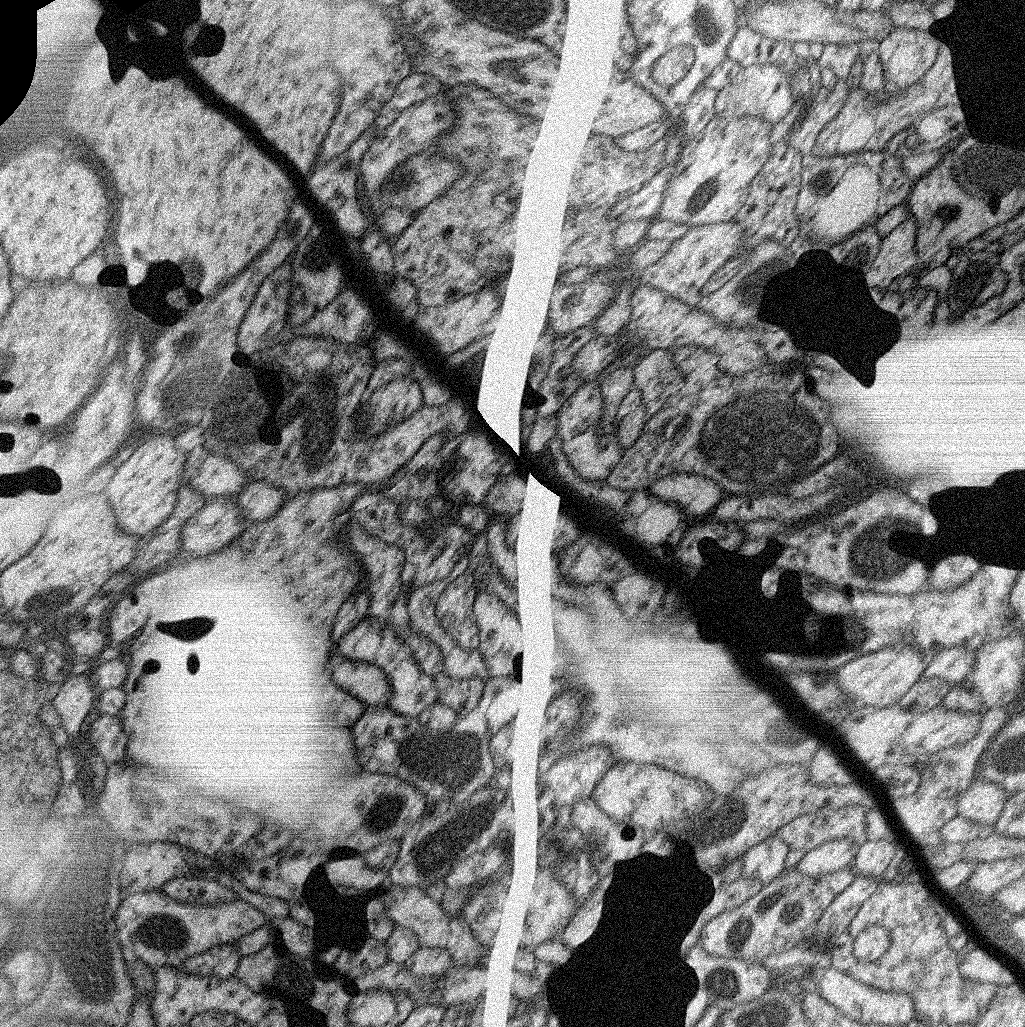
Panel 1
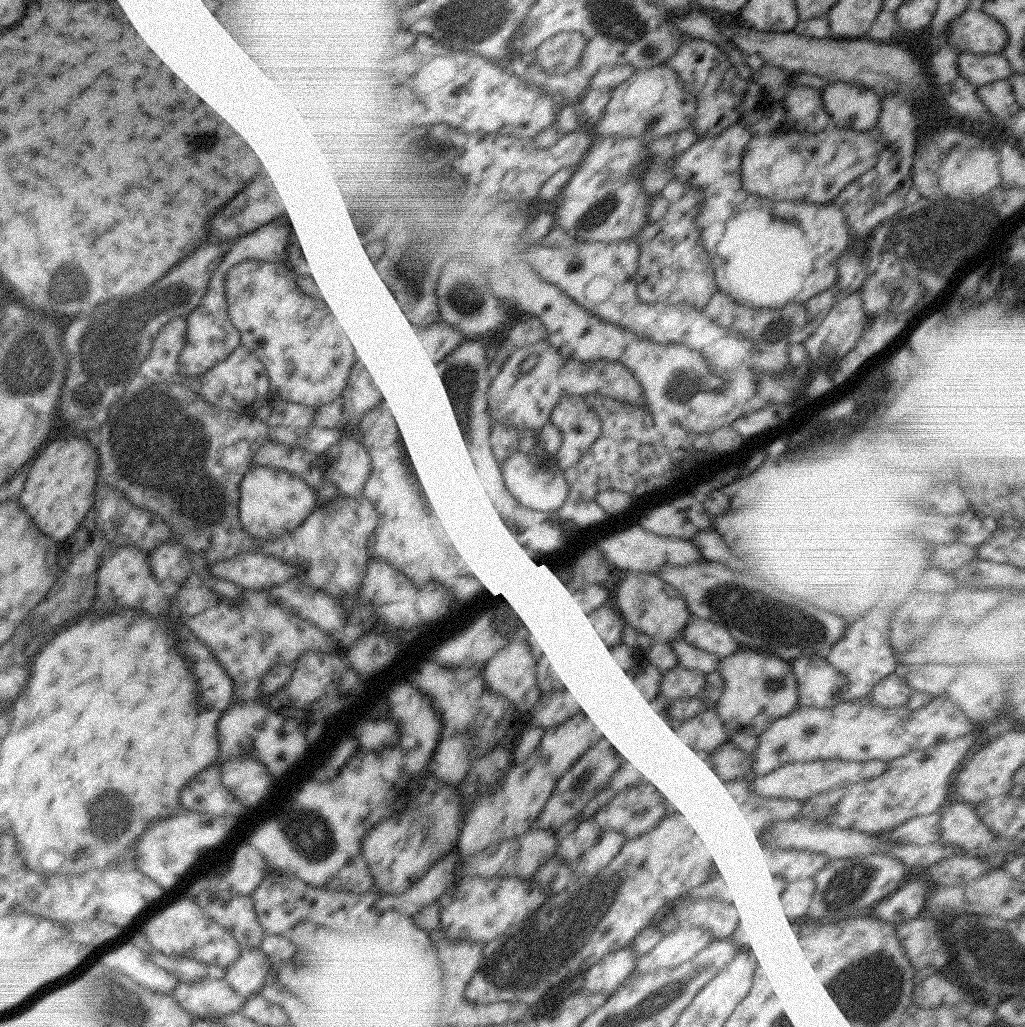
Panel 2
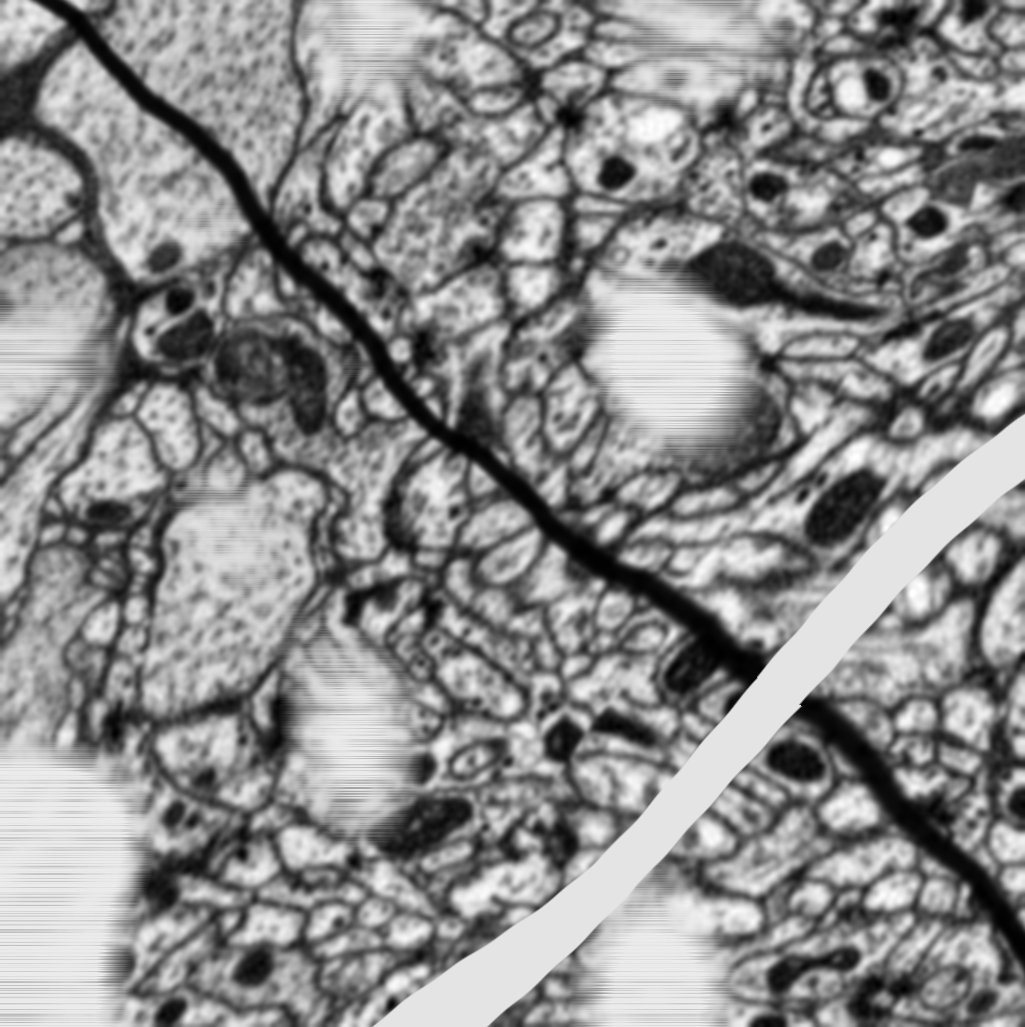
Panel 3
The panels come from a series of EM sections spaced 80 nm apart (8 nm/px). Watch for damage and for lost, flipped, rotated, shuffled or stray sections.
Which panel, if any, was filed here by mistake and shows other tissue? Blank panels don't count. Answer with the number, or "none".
none

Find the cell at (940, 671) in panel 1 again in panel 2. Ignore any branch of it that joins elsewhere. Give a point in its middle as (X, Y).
(934, 678)

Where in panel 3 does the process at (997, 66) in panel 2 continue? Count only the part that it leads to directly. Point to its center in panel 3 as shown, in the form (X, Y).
(965, 27)

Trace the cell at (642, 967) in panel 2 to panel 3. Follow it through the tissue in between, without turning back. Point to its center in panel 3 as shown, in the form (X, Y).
(900, 891)

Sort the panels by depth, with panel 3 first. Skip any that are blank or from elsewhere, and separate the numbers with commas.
3, 1, 2

